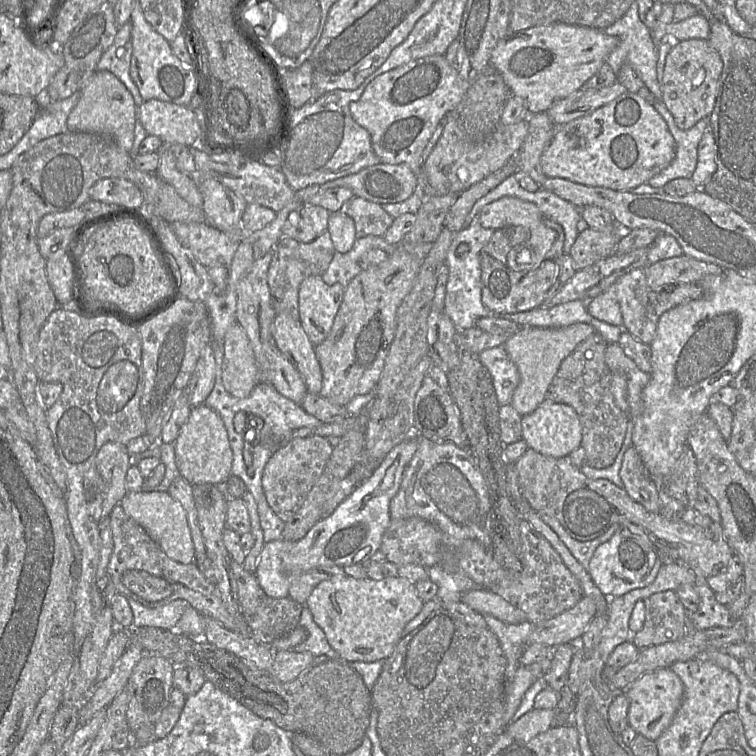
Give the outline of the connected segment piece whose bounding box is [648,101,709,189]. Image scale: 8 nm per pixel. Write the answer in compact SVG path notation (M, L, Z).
M657 101L656 110L667 123L676 145L675 157L672 162L648 180L650 187L661 189L673 179L691 178L697 164L698 144L709 125L709 120L708 117L705 117L690 129L682 130L675 124L673 116L665 107L664 102Z

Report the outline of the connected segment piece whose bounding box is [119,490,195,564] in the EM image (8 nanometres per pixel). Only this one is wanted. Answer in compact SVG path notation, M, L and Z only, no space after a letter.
M130 491L121 499L121 507L127 515L144 528L166 555L182 564L195 560L195 549L187 520L187 513L182 505L167 491Z

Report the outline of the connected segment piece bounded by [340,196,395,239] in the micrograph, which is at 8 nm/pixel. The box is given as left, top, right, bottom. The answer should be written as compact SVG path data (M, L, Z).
M358 196L345 202L340 212L354 220L356 239L384 236L395 219L380 204Z

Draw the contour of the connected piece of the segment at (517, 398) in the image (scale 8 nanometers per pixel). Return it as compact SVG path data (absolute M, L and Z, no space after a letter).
M575 323L566 327L522 327L503 345L520 374L511 405L521 415L532 413L545 399L546 392L562 361L588 337L596 333L591 325Z

